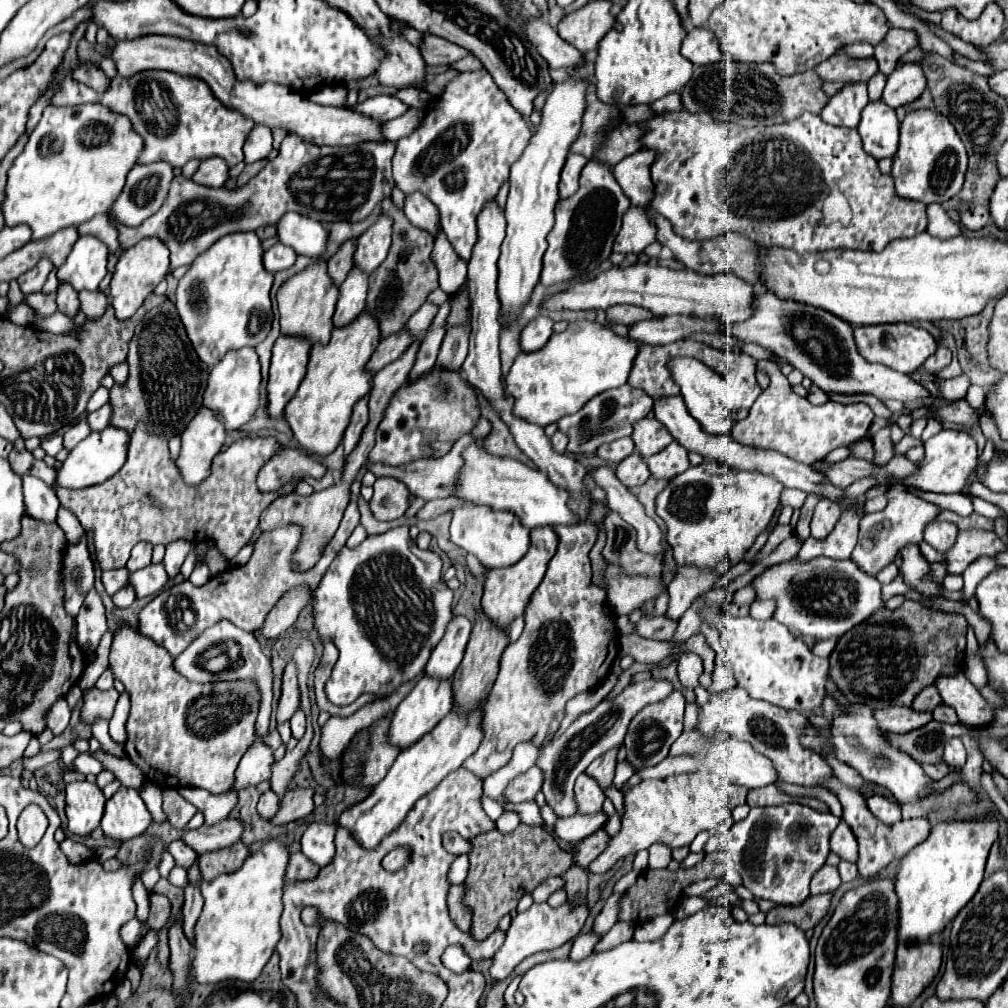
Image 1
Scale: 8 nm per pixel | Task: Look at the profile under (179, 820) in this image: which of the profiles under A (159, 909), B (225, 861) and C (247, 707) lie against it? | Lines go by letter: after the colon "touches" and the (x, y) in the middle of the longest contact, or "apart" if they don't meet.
A: apart
B: apart
C: touches (169, 788)

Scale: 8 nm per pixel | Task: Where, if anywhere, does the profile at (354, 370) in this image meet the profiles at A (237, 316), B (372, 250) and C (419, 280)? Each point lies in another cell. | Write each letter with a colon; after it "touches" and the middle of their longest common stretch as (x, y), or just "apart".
A: apart
B: apart
C: touches (376, 320)

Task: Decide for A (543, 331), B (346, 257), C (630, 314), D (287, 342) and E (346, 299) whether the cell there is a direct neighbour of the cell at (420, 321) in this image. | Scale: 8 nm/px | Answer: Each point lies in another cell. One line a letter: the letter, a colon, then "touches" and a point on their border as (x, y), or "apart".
A: apart
B: apart
C: apart
D: apart
E: apart

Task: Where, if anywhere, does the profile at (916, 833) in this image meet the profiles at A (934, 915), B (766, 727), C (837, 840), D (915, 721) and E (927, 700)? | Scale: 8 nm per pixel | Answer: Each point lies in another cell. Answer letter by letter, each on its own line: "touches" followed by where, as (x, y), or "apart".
A: touches (916, 845)
B: touches (823, 780)
C: touches (854, 836)
D: apart
E: apart

